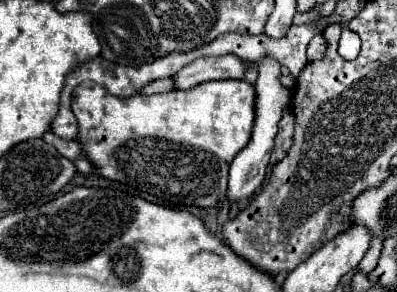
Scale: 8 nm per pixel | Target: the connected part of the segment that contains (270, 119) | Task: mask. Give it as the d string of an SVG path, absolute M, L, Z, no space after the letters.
M260 59L260 63L256 63L256 65L258 65L258 79L254 83L256 119L254 119L250 143L234 157L234 161L230 165L230 181L228 181L230 201L250 197L262 187L270 151L274 147L274 137L278 133L278 121L282 119L286 105L290 103L290 91L286 87L282 87L282 83L280 83L280 63L276 63L276 59Z

